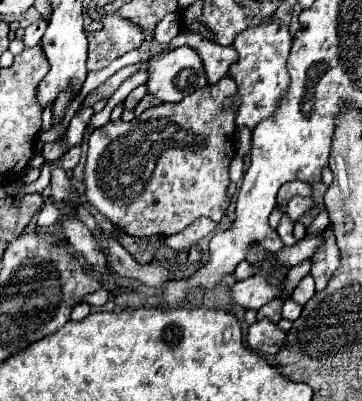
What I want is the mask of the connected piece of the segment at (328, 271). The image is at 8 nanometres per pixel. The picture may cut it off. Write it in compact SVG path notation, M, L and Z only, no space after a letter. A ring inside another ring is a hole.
M328 226L326 232L324 232L324 244L312 256L310 274L316 280L316 290L324 290L326 288L326 284L330 282L330 278L336 272L338 266L340 266L340 254L338 254L336 238L332 234L332 226Z

